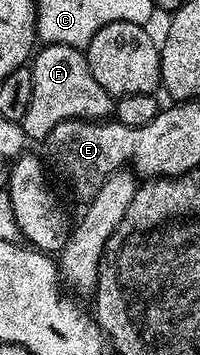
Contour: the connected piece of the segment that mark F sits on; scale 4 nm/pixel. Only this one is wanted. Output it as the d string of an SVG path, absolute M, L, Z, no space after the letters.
M42 45L31 58L31 84L31 104L27 104L27 112L20 120L21 129L29 140L45 139L55 124L76 118L85 122L100 122L108 119L115 110L114 95L107 93L103 84L91 76L84 49L75 46Z

